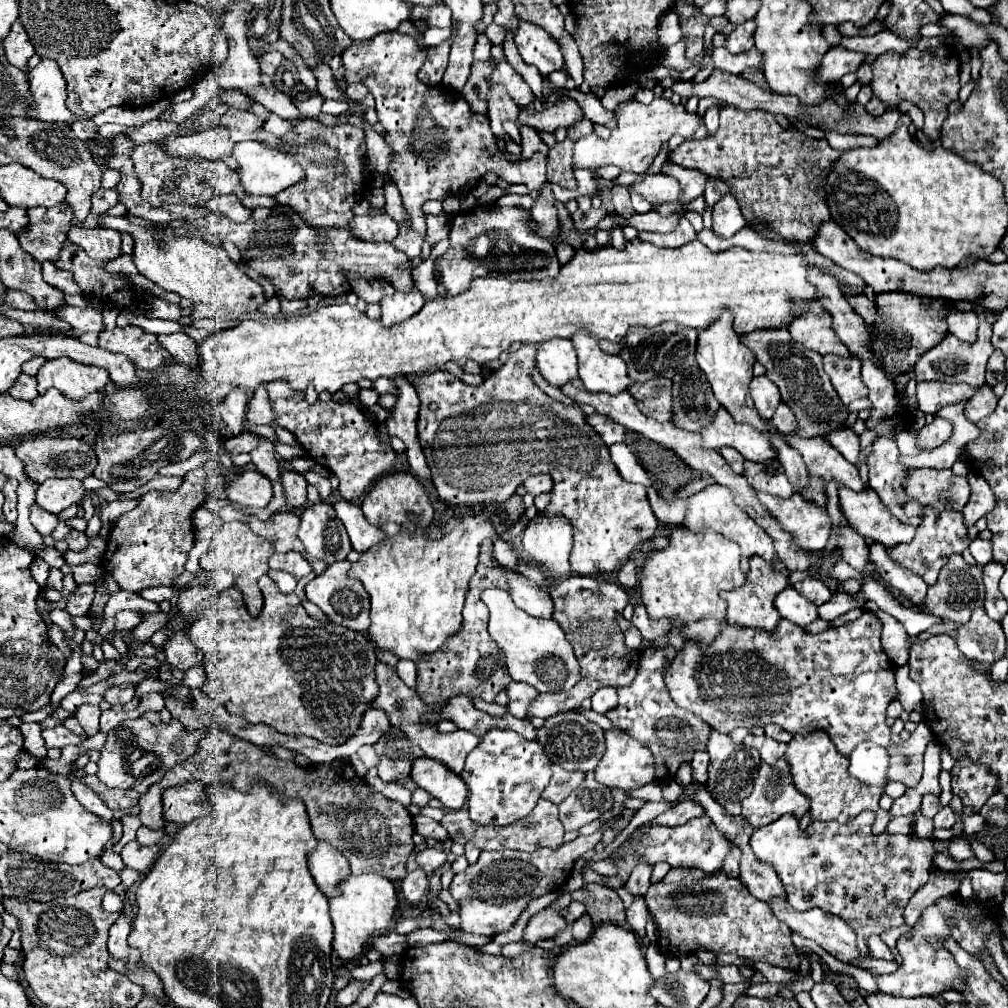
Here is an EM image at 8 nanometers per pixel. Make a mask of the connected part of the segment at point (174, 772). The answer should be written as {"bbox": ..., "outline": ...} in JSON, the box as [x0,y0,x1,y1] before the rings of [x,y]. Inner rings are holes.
{"bbox":[138,731,414,881],"outline":[[[210,731],[200,741],[200,749],[196,755],[166,771],[166,775],[140,797],[138,805],[142,825],[148,829],[164,827],[160,801],[164,789],[190,781],[210,785],[210,775],[220,781],[234,781],[232,787],[238,787],[240,791],[248,791],[254,781],[266,779],[274,789],[304,801],[316,839],[340,849],[342,855],[348,859],[354,875],[376,873],[392,881],[406,877],[404,865],[414,849],[412,815],[400,803],[386,799],[382,793],[368,787],[368,783],[356,775],[350,761],[334,759],[330,763],[310,763],[306,767],[298,767],[294,761],[282,761],[266,755],[256,745],[238,737],[234,739],[234,735],[228,735],[224,731]]]}

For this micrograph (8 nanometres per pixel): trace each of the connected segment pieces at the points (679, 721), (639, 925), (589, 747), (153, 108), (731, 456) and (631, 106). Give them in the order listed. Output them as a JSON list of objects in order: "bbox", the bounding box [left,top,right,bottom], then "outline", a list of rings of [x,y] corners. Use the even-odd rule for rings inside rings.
[{"bbox":[606,647,710,781],"outline":[[[672,647],[644,649],[640,657],[640,667],[636,673],[636,679],[628,687],[618,687],[618,705],[606,713],[606,717],[612,721],[614,727],[622,727],[628,731],[634,739],[646,743],[646,747],[656,757],[656,779],[660,781],[672,781],[676,771],[682,765],[688,765],[692,761],[692,755],[696,751],[704,751],[710,735],[710,725],[698,719],[694,713],[680,709],[664,685],[664,665],[670,657],[670,653],[676,653]]]},{"bbox":[626,897,648,937],"outline":[[[636,897],[632,907],[626,911],[626,921],[630,923],[630,927],[640,935],[644,937],[646,935],[646,919],[648,919],[648,909],[646,909],[646,903],[642,897]]]},{"bbox":[538,711,604,773],"outline":[[[568,711],[568,713],[546,719],[546,725],[542,729],[538,729],[538,743],[544,745],[552,763],[558,763],[566,771],[588,773],[588,771],[594,771],[598,759],[602,757],[602,747],[604,747],[602,735],[604,733],[602,733],[602,729],[598,729],[598,725],[586,721],[576,711]]]},{"bbox":[91,99,170,127],"outline":[[[162,99],[152,105],[130,108],[125,106],[114,106],[105,109],[91,118],[98,127],[106,123],[118,122],[128,127],[142,126],[158,116],[169,106],[170,100]]]},{"bbox":[720,447,744,473],"outline":[[[722,447],[722,449],[720,449],[720,455],[726,459],[726,463],[728,463],[736,473],[744,473],[744,459],[742,459],[742,455],[740,455],[736,449],[732,449],[732,447]]]},{"bbox":[574,97,702,173],"outline":[[[656,97],[650,105],[642,105],[638,101],[624,103],[618,113],[618,127],[612,129],[610,139],[600,139],[596,133],[582,137],[574,145],[574,165],[576,167],[602,167],[606,163],[618,165],[622,171],[646,173],[660,153],[662,145],[672,135],[694,135],[700,127],[702,117],[698,113],[688,113],[684,105],[676,105],[666,97]]]}]

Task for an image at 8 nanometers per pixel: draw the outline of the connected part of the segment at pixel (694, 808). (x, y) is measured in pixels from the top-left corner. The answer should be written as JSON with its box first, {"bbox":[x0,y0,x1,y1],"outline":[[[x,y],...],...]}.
{"bbox":[656,801,706,827],"outline":[[[680,801],[680,803],[674,805],[670,811],[658,815],[658,817],[656,817],[656,823],[676,827],[676,825],[688,823],[688,821],[694,819],[694,817],[702,817],[704,813],[706,813],[706,811],[700,807],[700,803],[694,803],[694,801]]]}

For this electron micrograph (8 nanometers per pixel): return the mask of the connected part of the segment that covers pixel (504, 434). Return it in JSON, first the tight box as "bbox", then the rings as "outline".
{"bbox":[410,345,658,575],"outline":[[[522,345],[518,351],[510,353],[502,369],[490,373],[482,385],[466,385],[446,371],[434,371],[434,375],[422,375],[422,379],[410,379],[422,401],[418,413],[418,439],[432,471],[432,483],[438,497],[452,505],[486,501],[504,503],[508,499],[508,485],[522,485],[530,475],[548,473],[554,479],[548,513],[564,515],[576,529],[570,555],[572,571],[578,575],[616,573],[644,541],[654,537],[658,527],[646,499],[646,487],[628,483],[620,477],[616,465],[610,461],[608,445],[602,443],[600,435],[590,425],[586,425],[582,409],[550,399],[532,383],[530,373],[534,367],[536,347]]]}

